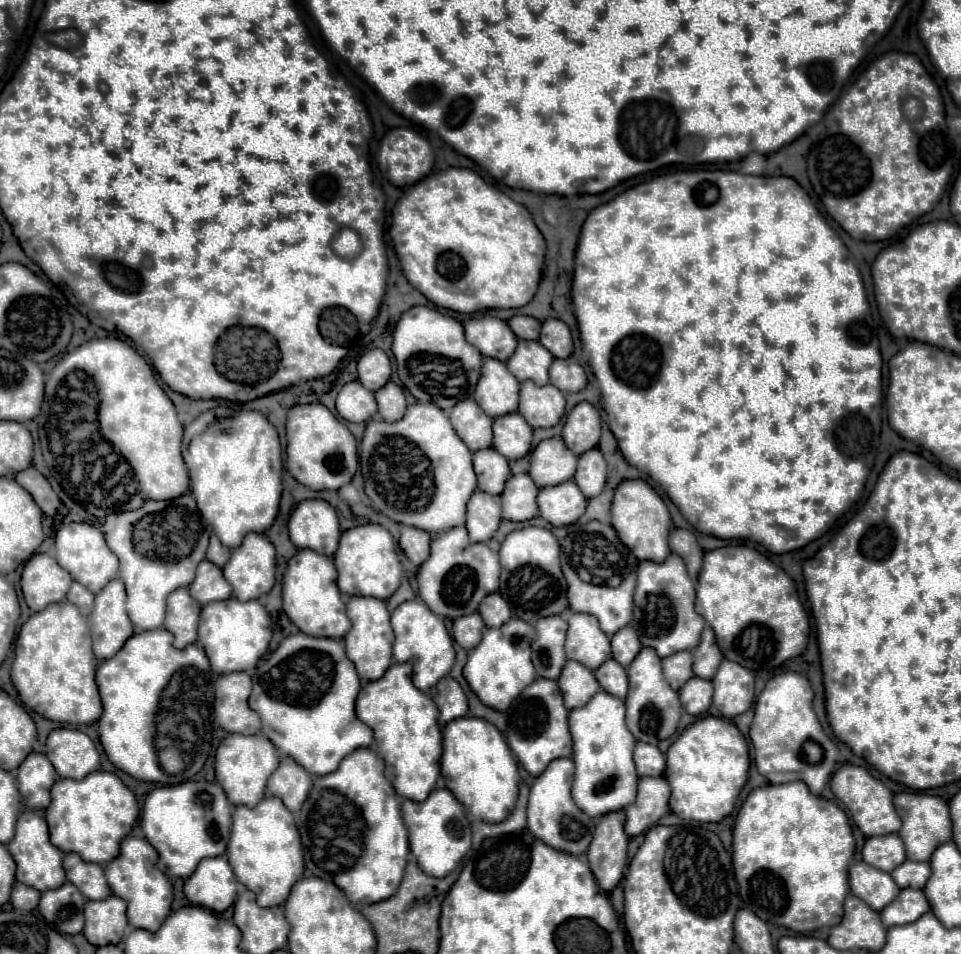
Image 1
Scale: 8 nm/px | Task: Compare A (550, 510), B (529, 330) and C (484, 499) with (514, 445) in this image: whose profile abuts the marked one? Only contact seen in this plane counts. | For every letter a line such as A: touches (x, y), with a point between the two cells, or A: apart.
A: apart
B: apart
C: apart

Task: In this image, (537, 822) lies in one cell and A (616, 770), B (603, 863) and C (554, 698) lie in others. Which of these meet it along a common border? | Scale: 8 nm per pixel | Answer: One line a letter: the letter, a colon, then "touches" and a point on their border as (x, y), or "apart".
A: touches (571, 794)
B: touches (592, 837)
C: touches (552, 761)

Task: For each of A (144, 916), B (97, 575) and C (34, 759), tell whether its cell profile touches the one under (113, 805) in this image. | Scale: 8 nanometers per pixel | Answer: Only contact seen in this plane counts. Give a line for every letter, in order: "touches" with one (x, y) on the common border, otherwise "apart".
A: touches (118, 849)
B: apart
C: touches (50, 795)

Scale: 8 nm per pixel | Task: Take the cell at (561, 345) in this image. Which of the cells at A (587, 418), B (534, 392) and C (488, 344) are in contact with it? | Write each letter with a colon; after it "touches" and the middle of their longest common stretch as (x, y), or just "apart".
A: apart
B: apart
C: apart

